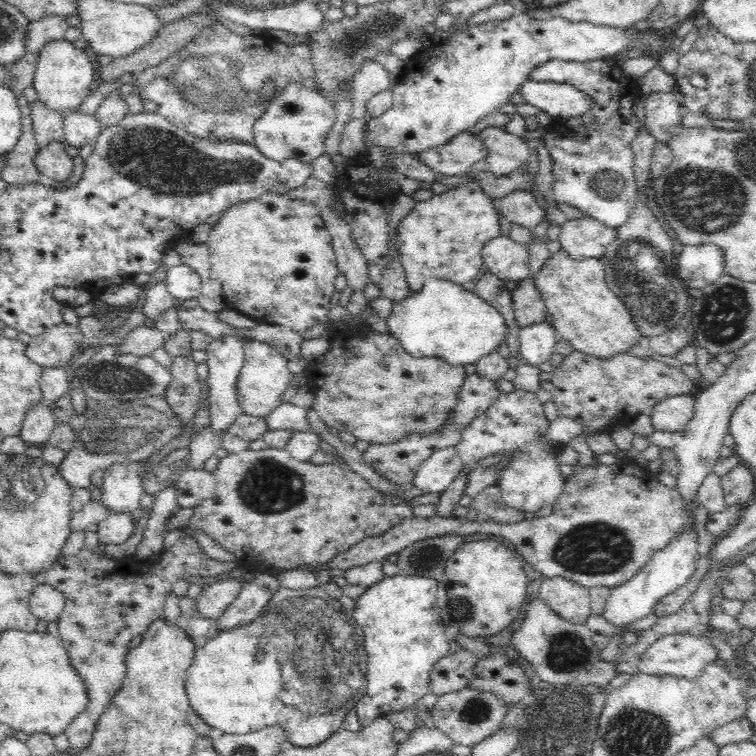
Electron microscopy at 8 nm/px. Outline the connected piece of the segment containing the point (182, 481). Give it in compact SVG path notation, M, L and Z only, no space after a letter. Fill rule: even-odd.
M189 468L176 482L178 505L183 508L198 506L214 494L216 487L217 480L213 473Z

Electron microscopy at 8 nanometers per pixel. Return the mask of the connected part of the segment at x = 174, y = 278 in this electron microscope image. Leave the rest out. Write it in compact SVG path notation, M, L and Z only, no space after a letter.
M180 264L168 268L165 277L169 293L180 300L190 300L198 298L201 293L202 283L201 276L187 264Z

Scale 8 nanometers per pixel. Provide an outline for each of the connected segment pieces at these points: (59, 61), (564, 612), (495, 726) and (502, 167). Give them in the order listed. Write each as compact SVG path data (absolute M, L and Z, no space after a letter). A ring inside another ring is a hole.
M66 39L48 42L38 53L38 64L33 80L33 87L37 98L50 110L63 116L76 111L84 98L90 92L90 86L94 82L94 67L85 49L74 47L73 43Z
M546 578L538 597L558 616L576 624L585 624L591 614L589 589L567 578Z
M466 688L459 692L444 694L429 711L437 730L446 734L455 743L472 747L498 731L505 720L507 707L504 701L496 699L492 693Z
M490 126L476 135L484 141L488 149L488 156L474 164L473 170L476 172L483 171L500 177L509 176L530 158L528 143L503 128Z

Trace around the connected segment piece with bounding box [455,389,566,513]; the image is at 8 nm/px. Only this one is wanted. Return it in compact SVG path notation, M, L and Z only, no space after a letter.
M514 390L502 392L498 400L486 412L476 416L464 430L455 450L466 466L495 454L506 454L504 460L511 461L500 474L498 486L502 500L519 511L538 512L543 506L553 505L562 494L566 476L560 473L555 457L564 444L547 449L543 434L548 430L549 420L545 408L535 392Z

